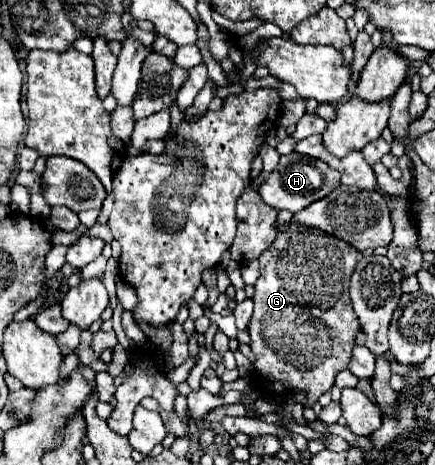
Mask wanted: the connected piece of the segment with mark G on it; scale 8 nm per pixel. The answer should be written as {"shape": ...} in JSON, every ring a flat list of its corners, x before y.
{"shape":[[293,221,277,227,273,245,259,257,261,275,255,283,255,311,249,321,251,349,257,355,253,367,261,383,281,385,289,391,303,389,307,395,305,407,317,403,319,397,333,387,337,373,343,371,351,359,355,335,359,333,359,321,349,299,349,279,357,259,361,259,361,253,349,243]]}

